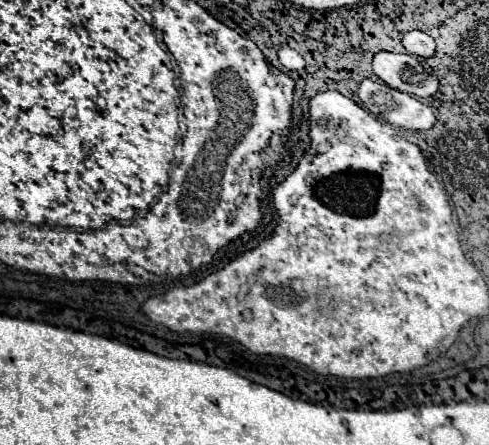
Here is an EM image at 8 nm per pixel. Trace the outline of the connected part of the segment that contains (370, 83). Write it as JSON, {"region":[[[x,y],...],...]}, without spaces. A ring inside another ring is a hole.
{"region":[[[363,79],[359,83],[357,95],[361,103],[369,109],[369,113],[385,119],[395,127],[423,131],[435,125],[435,115],[429,105],[421,103],[413,95],[391,89],[383,81]]]}

